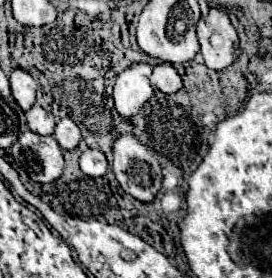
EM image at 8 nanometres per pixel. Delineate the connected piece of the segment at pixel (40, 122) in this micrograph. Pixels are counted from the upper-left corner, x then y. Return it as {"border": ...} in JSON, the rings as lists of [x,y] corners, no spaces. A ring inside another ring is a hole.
{"border":[[[34,103],[28,111],[26,111],[26,119],[28,119],[28,129],[38,133],[38,135],[52,135],[54,133],[54,125],[56,119],[50,111],[42,109],[38,103]]]}

